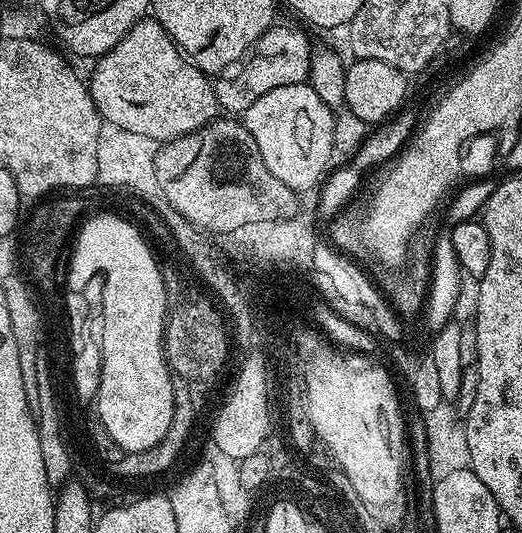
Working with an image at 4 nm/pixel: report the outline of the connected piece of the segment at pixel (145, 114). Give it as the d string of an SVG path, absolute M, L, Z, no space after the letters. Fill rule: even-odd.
M152 17L139 20L125 40L118 47L112 47L106 55L100 56L96 63L97 68L93 76L88 76L87 86L98 113L108 126L110 123L129 135L142 135L145 141L168 141L206 127L212 119L218 118L219 108L210 76L182 55L163 25L159 25Z

